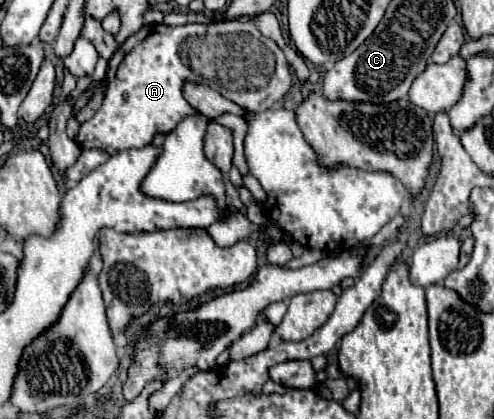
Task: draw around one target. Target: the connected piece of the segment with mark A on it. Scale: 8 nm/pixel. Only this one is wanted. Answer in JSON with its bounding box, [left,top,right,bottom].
[76,21,292,155]

